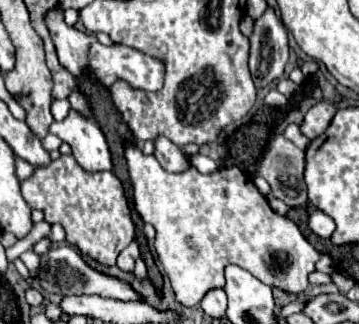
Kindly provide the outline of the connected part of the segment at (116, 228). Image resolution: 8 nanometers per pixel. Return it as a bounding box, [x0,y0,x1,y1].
[22,154,134,266]

